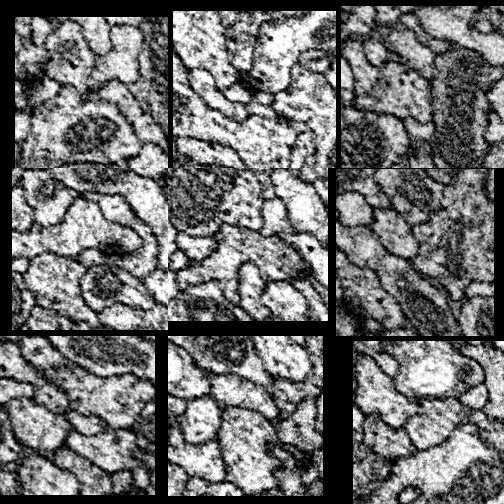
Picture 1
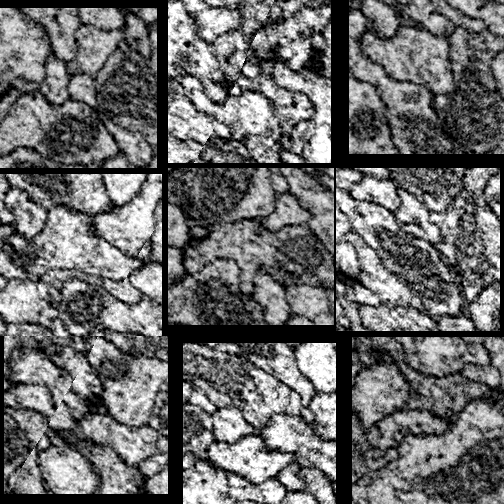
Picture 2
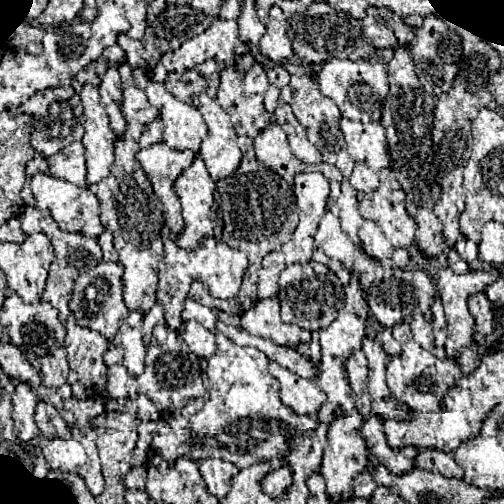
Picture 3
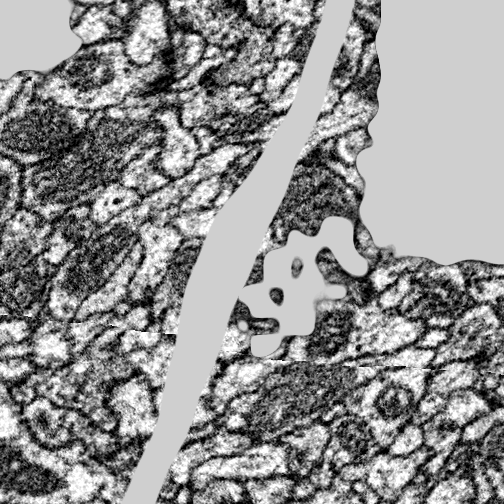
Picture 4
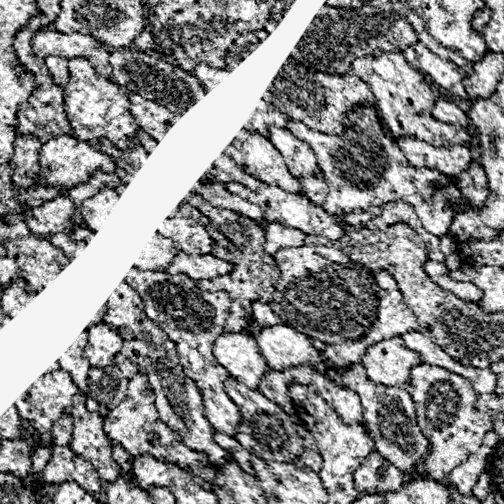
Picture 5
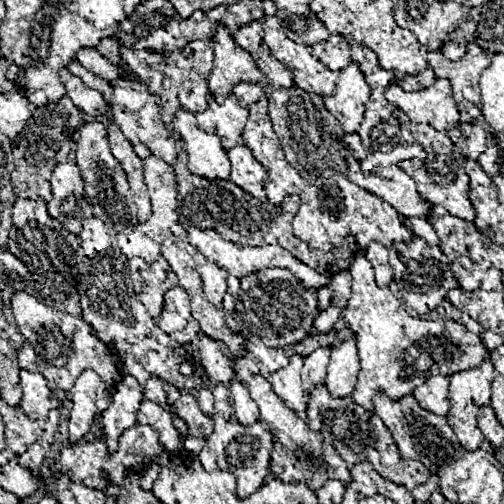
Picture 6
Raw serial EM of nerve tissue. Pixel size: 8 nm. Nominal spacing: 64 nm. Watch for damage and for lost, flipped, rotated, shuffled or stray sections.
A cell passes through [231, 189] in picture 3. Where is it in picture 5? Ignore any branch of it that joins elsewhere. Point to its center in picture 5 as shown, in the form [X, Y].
[237, 240]

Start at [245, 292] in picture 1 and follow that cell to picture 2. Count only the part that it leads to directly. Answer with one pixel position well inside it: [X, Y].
[270, 294]

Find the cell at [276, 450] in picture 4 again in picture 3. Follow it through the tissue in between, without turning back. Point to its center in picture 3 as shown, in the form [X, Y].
[97, 140]

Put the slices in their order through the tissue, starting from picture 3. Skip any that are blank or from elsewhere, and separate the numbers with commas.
3, 6, 4, 2, 5, 1

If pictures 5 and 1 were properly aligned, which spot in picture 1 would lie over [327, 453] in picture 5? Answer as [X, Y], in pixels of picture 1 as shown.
[85, 240]

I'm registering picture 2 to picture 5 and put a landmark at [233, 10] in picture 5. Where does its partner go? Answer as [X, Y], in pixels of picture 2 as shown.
[482, 191]

